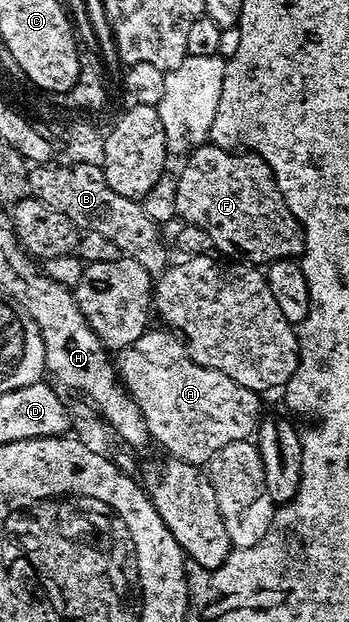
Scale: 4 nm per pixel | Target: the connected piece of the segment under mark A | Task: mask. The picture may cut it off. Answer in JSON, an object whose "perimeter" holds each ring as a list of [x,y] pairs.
{"perimeter":[[[148,330],[141,338],[137,338],[137,342],[122,349],[118,353],[119,360],[117,356],[117,375],[128,394],[135,399],[143,415],[148,437],[154,443],[156,440],[168,452],[168,457],[184,460],[189,466],[203,466],[213,458],[213,454],[217,454],[217,450],[221,450],[221,446],[254,437],[261,419],[261,396],[233,382],[233,378],[221,374],[221,370],[209,370],[193,362],[183,343],[170,330],[162,331]]]}

